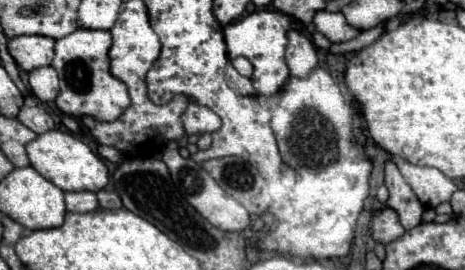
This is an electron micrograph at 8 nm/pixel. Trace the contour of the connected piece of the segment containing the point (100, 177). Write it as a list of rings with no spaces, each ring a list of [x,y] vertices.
[[[50,130],[46,134],[40,134],[36,140],[32,140],[26,146],[26,152],[28,152],[32,168],[36,172],[40,172],[46,180],[54,182],[64,192],[70,192],[70,190],[98,192],[110,180],[110,172],[108,172],[108,166],[104,164],[104,160],[88,144],[84,144],[82,140],[78,140],[66,132]]]

